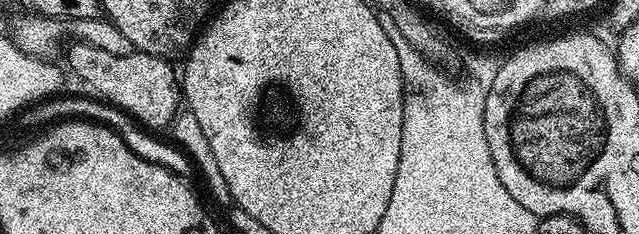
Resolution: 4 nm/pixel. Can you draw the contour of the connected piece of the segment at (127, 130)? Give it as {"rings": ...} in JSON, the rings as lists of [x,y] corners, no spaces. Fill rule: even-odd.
{"rings":[[[56,94],[48,99],[28,104],[26,108],[18,113],[17,121],[19,120],[20,126],[27,131],[27,134],[46,129],[53,124],[61,124],[65,120],[90,120],[96,124],[104,124],[106,128],[111,128],[119,133],[119,137],[125,142],[125,146],[129,146],[129,150],[133,154],[145,158],[145,162],[160,164],[162,168],[168,168],[171,172],[175,172],[182,177],[188,175],[187,164],[189,168],[189,157],[182,147],[176,146],[174,143],[171,143],[171,145],[166,144],[163,140],[158,140],[155,137],[158,135],[152,134],[148,129],[140,126],[123,109],[116,108],[113,104],[106,103],[98,98],[92,98],[90,95],[87,95],[88,97],[67,95]]]}

